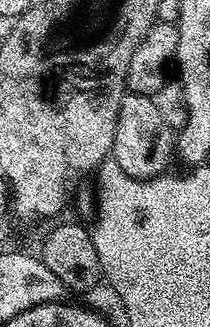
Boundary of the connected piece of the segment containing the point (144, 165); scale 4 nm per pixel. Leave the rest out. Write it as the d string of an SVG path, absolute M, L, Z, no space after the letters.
M129 92L122 98L111 158L123 171L140 180L162 175L168 169L165 167L174 163L175 129L167 126L163 114L159 114L159 106L154 97Z

